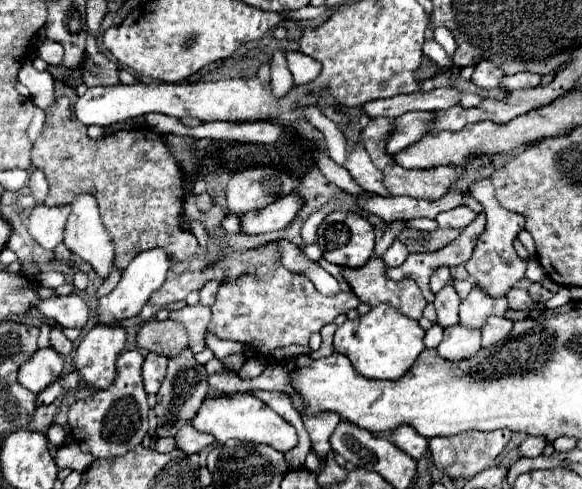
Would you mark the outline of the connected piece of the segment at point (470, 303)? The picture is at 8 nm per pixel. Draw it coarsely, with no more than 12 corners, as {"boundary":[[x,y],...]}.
{"boundary":[[473,286],[461,302],[461,324],[481,328],[507,312],[507,298]]}

